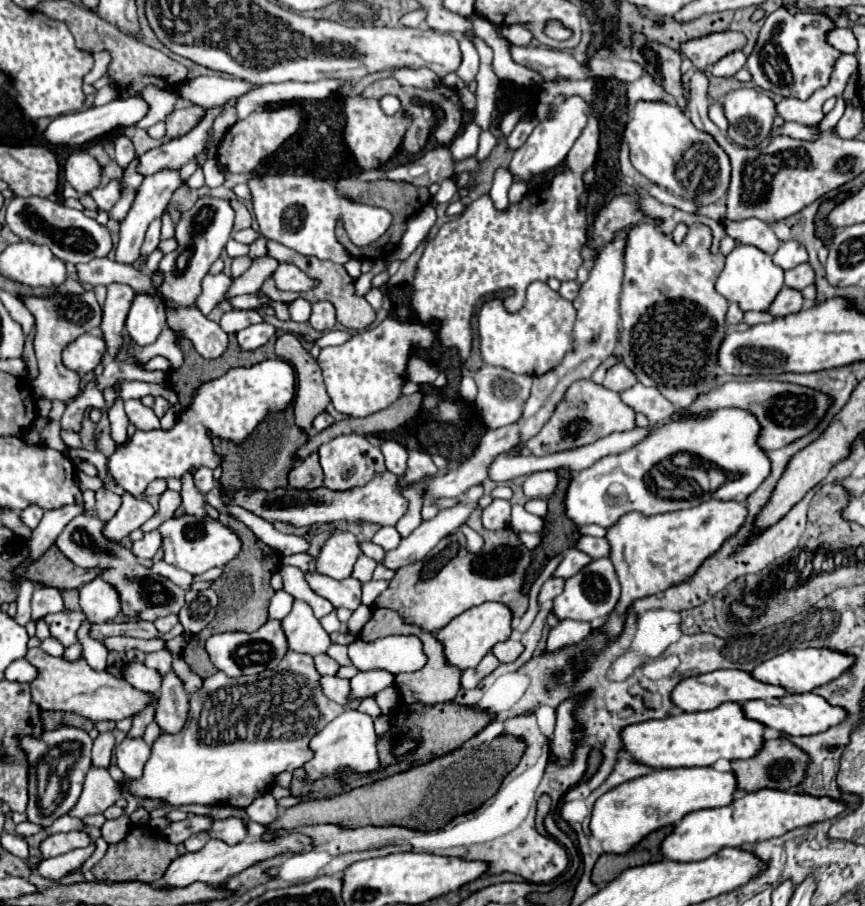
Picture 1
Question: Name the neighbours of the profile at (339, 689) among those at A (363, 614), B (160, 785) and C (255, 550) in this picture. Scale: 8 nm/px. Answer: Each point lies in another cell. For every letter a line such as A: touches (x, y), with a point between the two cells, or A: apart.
A: apart
B: touches (327, 695)
C: apart

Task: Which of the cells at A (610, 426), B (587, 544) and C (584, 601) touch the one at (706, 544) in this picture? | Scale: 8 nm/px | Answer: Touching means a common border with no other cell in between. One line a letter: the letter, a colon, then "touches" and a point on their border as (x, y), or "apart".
A: apart
B: touches (610, 545)
C: touches (619, 587)

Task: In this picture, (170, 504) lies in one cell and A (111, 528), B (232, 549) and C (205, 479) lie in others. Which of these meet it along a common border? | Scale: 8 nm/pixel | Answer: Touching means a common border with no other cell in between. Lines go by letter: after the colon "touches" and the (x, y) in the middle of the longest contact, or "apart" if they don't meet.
A: touches (149, 518)
B: touches (165, 520)
C: apart

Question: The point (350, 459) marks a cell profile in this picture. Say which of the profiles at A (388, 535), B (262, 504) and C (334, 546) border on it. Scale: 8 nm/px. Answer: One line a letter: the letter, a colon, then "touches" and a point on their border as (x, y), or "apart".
A: apart
B: touches (354, 487)
C: apart

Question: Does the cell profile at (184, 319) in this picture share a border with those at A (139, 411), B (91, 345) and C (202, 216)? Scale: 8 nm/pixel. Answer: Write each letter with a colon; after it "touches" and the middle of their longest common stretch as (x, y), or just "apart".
A: apart
B: apart
C: touches (179, 307)

